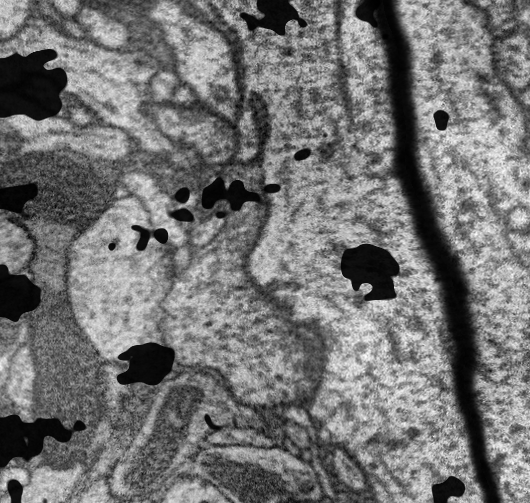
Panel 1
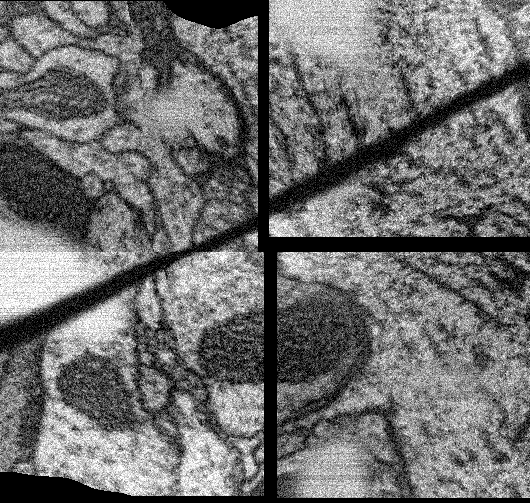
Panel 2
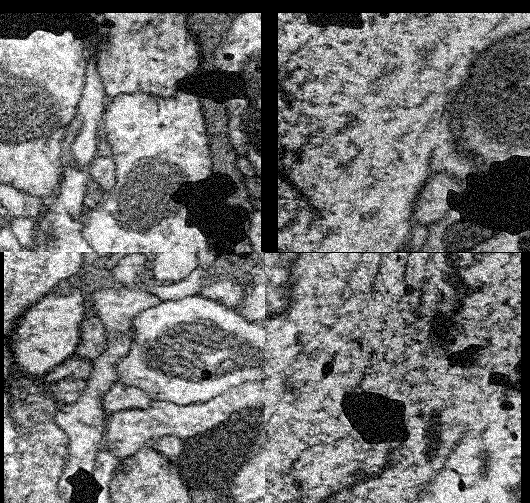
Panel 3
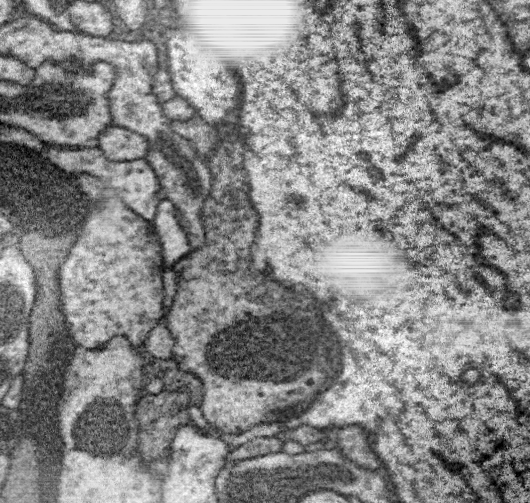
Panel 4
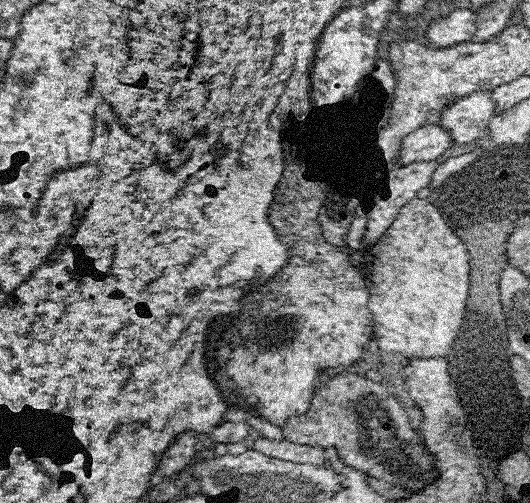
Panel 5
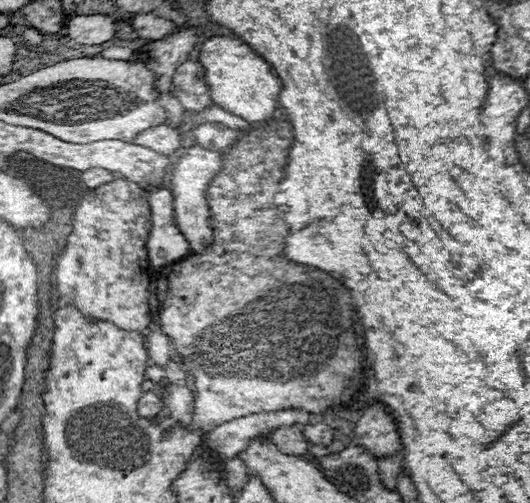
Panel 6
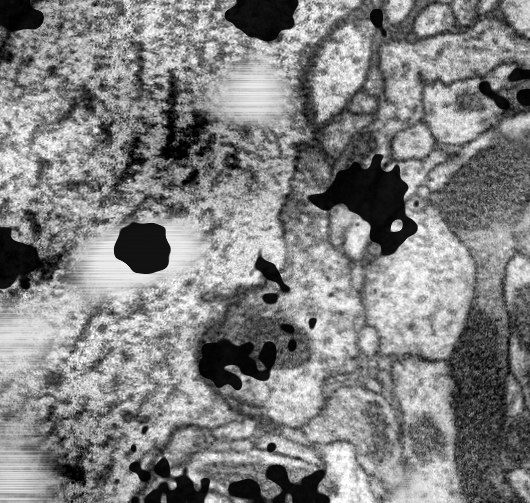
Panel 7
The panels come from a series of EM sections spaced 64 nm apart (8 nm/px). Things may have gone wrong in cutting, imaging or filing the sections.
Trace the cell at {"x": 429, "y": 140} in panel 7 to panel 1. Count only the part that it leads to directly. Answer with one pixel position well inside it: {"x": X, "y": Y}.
{"x": 22, "y": 127}

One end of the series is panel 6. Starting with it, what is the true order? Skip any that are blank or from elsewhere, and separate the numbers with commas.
6, 3, 2, 4, 7, 5, 1

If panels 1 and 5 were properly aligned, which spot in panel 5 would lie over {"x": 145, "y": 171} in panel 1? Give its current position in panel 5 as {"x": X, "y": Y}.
{"x": 403, "y": 172}

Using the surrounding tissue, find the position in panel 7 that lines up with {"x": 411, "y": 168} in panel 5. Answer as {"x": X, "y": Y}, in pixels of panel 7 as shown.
{"x": 410, "y": 164}

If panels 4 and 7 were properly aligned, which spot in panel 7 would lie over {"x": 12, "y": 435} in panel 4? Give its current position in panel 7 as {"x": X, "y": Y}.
{"x": 509, "y": 448}

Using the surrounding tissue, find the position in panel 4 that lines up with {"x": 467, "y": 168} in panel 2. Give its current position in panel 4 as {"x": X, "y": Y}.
{"x": 475, "y": 176}

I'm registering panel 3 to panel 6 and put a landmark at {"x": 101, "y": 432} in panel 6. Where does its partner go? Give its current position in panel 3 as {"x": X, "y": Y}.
{"x": 154, "y": 188}

